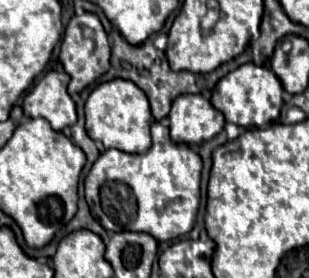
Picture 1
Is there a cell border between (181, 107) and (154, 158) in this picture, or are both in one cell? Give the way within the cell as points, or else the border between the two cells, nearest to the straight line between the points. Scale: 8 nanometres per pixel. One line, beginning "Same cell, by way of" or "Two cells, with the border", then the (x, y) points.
Two cells, with the border (166, 122), (166, 124), (169, 126), (170, 136), (172, 137), (172, 140), (174, 140), (174, 142), (189, 144), (191, 147), (196, 148)

